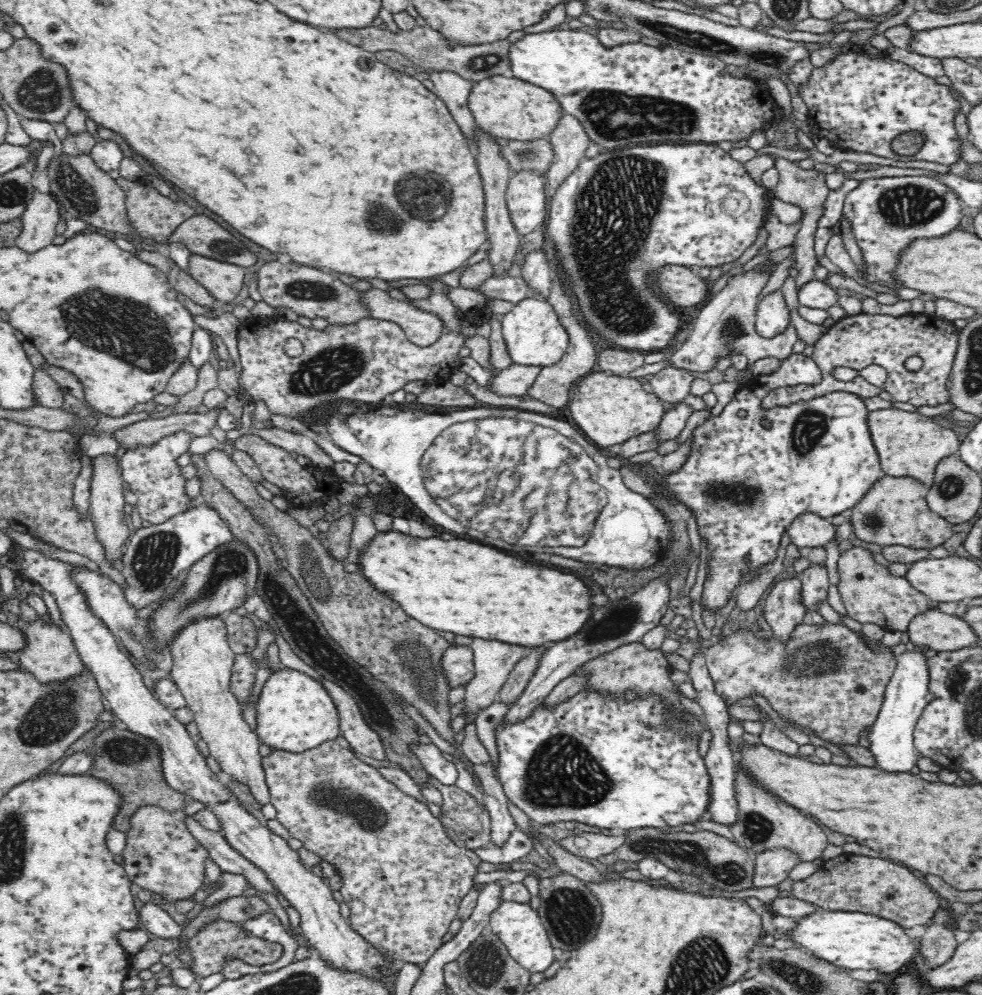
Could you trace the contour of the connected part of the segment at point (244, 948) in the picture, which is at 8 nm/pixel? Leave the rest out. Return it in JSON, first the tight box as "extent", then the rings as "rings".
{"extent":[188,918,282,978],"rings":[[[212,918],[188,940],[188,943],[191,948],[191,968],[197,978],[210,976],[216,972],[220,973],[222,964],[228,958],[239,958],[252,966],[262,966],[276,962],[276,959],[280,958],[282,954],[282,948],[278,943],[246,935],[244,929],[240,929],[238,925],[222,920],[222,918]]]}

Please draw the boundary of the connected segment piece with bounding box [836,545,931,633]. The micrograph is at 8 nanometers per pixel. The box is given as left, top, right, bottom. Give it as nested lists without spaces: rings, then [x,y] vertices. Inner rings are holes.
[[[853,545],[839,554],[839,577],[836,587],[849,616],[861,624],[871,623],[885,631],[906,631],[918,614],[926,612],[931,601],[923,592],[916,590],[905,576],[896,576],[886,567],[874,561],[874,553],[866,547]]]

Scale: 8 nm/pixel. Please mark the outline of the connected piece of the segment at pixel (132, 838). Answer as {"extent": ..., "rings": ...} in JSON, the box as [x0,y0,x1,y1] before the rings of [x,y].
{"extent":[122,805,211,904],"rings":[[[154,805],[140,807],[132,815],[126,840],[122,863],[129,879],[143,890],[162,896],[161,901],[176,904],[194,896],[203,886],[206,861],[211,856],[189,831],[180,812]]]}

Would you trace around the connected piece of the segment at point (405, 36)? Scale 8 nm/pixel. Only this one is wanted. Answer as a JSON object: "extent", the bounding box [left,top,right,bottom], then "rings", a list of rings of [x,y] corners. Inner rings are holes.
{"extent":[332,25,513,82],"rings":[[[367,25],[363,28],[344,28],[344,30],[332,30],[332,33],[340,38],[344,38],[346,42],[358,44],[364,50],[370,52],[378,52],[380,50],[395,50],[400,54],[415,62],[419,70],[449,70],[462,75],[468,80],[478,82],[479,80],[490,76],[502,75],[508,78],[513,76],[511,62],[509,61],[510,47],[513,42],[504,39],[488,44],[476,46],[452,46],[446,43],[446,39],[438,33],[438,31],[430,29],[428,26],[416,25],[412,30],[399,30],[394,33],[388,30],[380,30],[378,26]]]}

